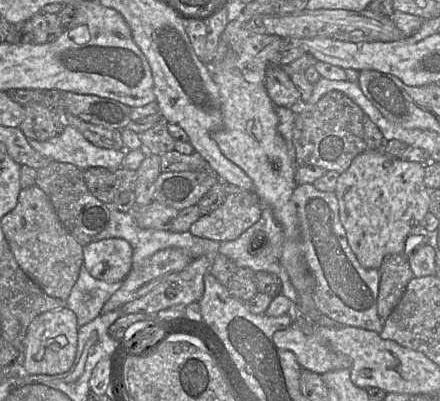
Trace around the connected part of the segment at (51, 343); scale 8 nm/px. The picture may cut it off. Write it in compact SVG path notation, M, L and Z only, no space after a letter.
M67 306L36 316L29 324L22 342L24 353L22 373L57 375L69 371L76 357L78 328L77 317Z

